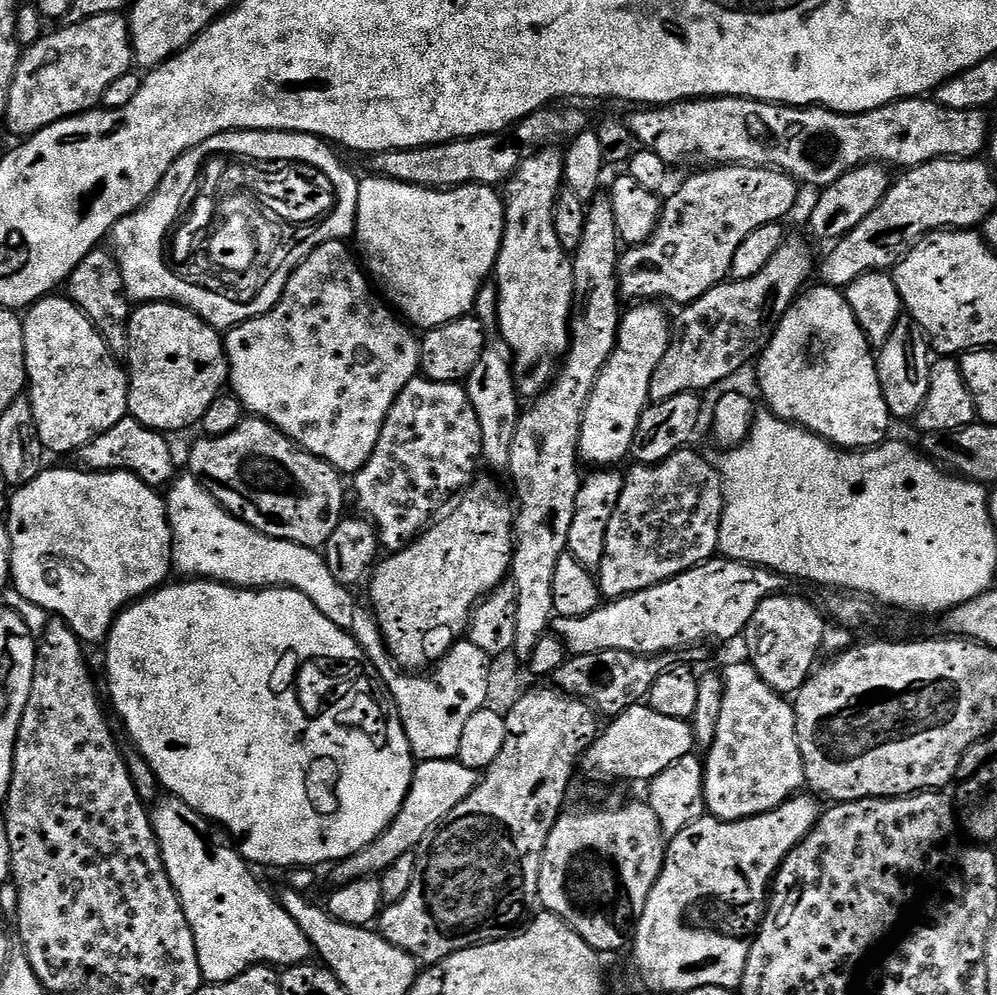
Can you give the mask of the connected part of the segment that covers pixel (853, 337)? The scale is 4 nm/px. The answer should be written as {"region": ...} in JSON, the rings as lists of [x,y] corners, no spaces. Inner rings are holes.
{"region":[[[809,287],[796,297],[780,319],[776,333],[760,353],[755,365],[760,392],[768,403],[765,405],[775,416],[807,428],[838,448],[874,448],[884,443],[884,431],[888,428],[890,417],[878,382],[873,345],[869,344],[862,326],[858,326],[858,318],[854,318],[854,310],[850,310],[847,295],[838,288],[815,287]]]}

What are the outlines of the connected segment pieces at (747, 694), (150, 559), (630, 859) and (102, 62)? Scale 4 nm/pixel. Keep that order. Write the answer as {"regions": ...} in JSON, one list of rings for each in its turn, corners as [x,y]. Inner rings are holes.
{"regions":[[[[750,662],[723,669],[724,697],[718,734],[707,749],[704,807],[719,820],[741,820],[782,806],[805,787],[804,763],[796,737],[796,710],[756,673]]],[[[52,468],[35,476],[28,484],[19,485],[11,493],[8,501],[6,519],[8,522],[8,533],[10,534],[10,546],[12,547],[12,575],[11,583],[14,592],[24,600],[29,600],[36,608],[44,612],[52,612],[53,617],[65,620],[74,630],[74,634],[85,645],[103,645],[107,641],[108,634],[112,630],[112,624],[117,616],[128,607],[129,604],[155,592],[169,579],[168,571],[173,571],[172,562],[172,531],[168,525],[168,510],[166,500],[157,489],[151,488],[146,482],[139,480],[133,472],[94,472],[91,470],[79,470],[75,472],[72,468]]],[[[647,802],[641,804],[620,804],[617,808],[584,808],[581,812],[565,811],[556,820],[556,824],[550,830],[550,838],[546,838],[546,846],[542,854],[540,863],[540,873],[538,874],[538,900],[543,911],[551,912],[553,916],[566,922],[582,942],[586,942],[598,954],[604,952],[616,952],[620,947],[625,947],[626,941],[633,935],[637,920],[640,919],[642,910],[646,906],[646,898],[650,898],[650,890],[654,882],[660,876],[660,871],[664,865],[664,853],[666,851],[666,839],[660,830],[658,818],[655,817],[654,810]]],[[[115,12],[114,14],[102,14],[98,18],[90,18],[86,22],[78,22],[77,24],[64,24],[57,32],[49,31],[41,36],[38,42],[34,42],[29,48],[23,49],[20,54],[20,61],[16,67],[16,73],[12,79],[12,85],[8,91],[8,101],[6,102],[6,110],[2,113],[2,120],[8,123],[8,128],[14,135],[20,136],[16,138],[27,138],[38,134],[44,128],[54,126],[63,120],[69,120],[71,116],[81,116],[83,112],[93,111],[103,101],[106,94],[106,86],[110,86],[110,82],[115,82],[117,78],[122,78],[122,74],[126,74],[133,67],[132,59],[132,35],[128,29],[127,15]]]]}

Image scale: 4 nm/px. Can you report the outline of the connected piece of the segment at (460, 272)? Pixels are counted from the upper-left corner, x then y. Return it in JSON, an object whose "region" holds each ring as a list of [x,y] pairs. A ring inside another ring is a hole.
{"region":[[[379,174],[369,177],[369,180],[360,180],[354,225],[355,247],[358,252],[360,247],[363,267],[370,273],[371,279],[384,287],[387,303],[409,325],[420,330],[437,328],[469,315],[480,287],[493,275],[502,246],[504,202],[501,193],[487,184],[464,184],[461,188],[441,190],[403,184]]]}

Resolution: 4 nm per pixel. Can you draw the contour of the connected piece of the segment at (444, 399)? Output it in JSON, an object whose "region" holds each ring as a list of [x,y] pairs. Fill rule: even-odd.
{"region":[[[418,374],[413,380],[406,382],[402,394],[398,394],[394,406],[390,406],[390,410],[386,414],[384,425],[382,426],[382,434],[378,434],[378,446],[374,446],[374,454],[370,454],[366,466],[362,466],[362,470],[355,473],[354,476],[354,480],[356,480],[356,504],[364,511],[361,513],[376,525],[380,543],[385,549],[388,548],[387,551],[389,553],[401,552],[405,546],[411,544],[421,532],[429,527],[430,521],[441,511],[439,508],[442,507],[452,495],[455,497],[457,494],[463,493],[465,489],[473,483],[474,477],[477,475],[477,473],[475,474],[476,463],[479,465],[482,460],[481,446],[482,426],[478,426],[478,414],[470,402],[467,387],[465,387],[463,383],[451,384],[450,382],[434,382],[423,374]]]}

